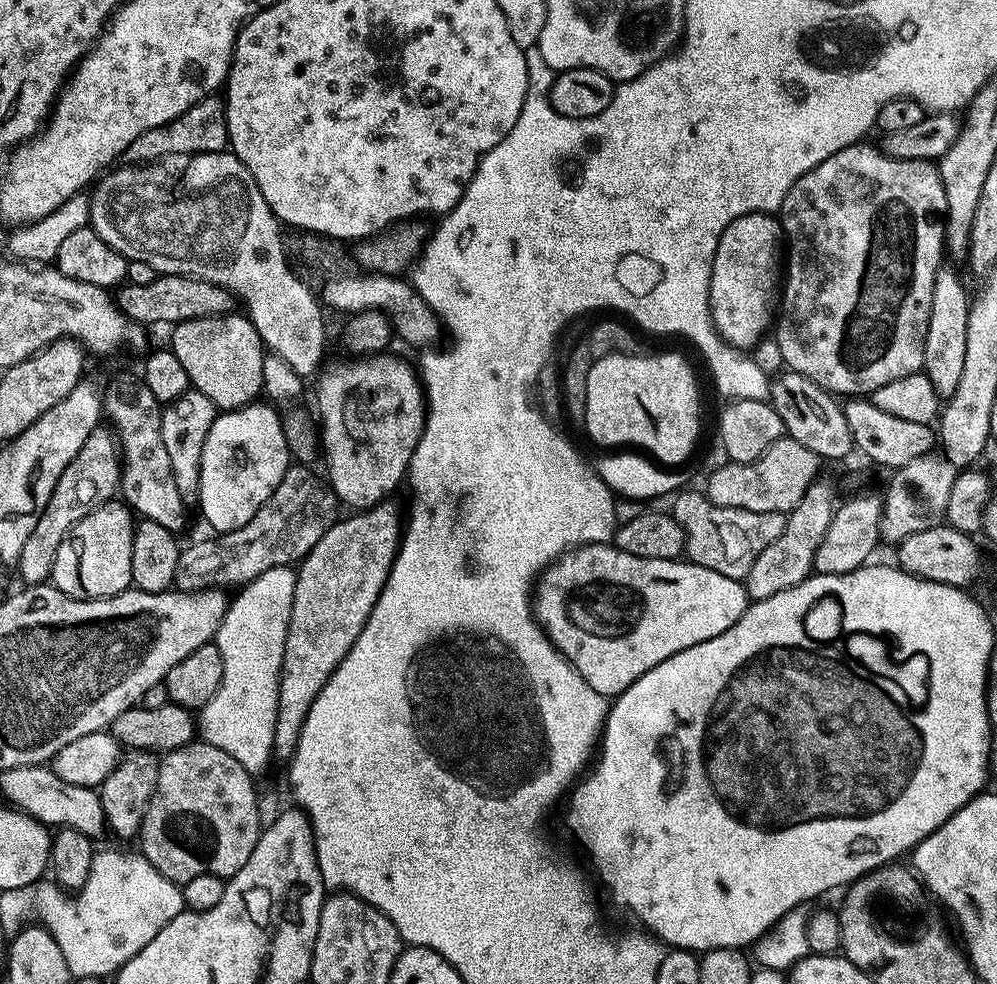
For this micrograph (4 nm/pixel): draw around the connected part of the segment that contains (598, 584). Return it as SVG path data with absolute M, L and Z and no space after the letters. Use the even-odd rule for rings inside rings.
M611 543L585 544L573 548L571 552L564 553L555 564L545 568L534 584L536 620L544 629L548 640L576 667L578 674L582 674L582 678L586 678L586 682L590 682L590 686L594 686L594 690L598 690L598 694L609 698L620 696L634 681L642 678L642 674L654 670L654 666L658 666L662 662L666 662L666 658L670 658L690 646L698 646L698 642L718 638L718 634L730 630L730 626L734 626L734 622L738 622L738 618L742 618L742 614L747 610L749 603L748 591L745 590L743 583L735 575L722 572L717 567L703 568L697 564L685 562L680 558L675 560L638 558L634 554L626 554L621 548L615 547Z

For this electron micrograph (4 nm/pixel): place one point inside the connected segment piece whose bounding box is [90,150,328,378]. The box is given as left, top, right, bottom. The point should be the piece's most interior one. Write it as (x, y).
(184, 215)

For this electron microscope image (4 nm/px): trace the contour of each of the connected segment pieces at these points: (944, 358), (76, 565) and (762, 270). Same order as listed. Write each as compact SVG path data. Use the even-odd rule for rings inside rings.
M941 266L934 278L934 294L930 304L930 322L926 330L923 371L930 378L934 390L941 398L947 398L958 390L958 378L962 378L962 365L966 362L966 326L970 292L964 289L960 276L954 269Z
M116 498L86 514L82 522L72 527L62 546L58 546L51 583L62 594L79 600L105 600L127 592L133 587L132 555L136 525L132 509Z
M751 212L742 218L738 218L734 222L730 222L730 226L726 226L726 230L720 235L718 242L718 250L714 254L714 262L712 263L712 273L710 274L710 310L712 311L712 321L716 327L716 331L728 344L734 348L741 350L752 350L756 343L760 340L760 335L764 331L771 329L774 324L774 317L778 312L778 297L782 292L782 225L775 215L767 212Z

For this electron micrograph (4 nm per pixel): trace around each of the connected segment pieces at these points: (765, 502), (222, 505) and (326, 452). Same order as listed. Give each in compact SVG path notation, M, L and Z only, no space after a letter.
M784 435L766 454L762 454L749 464L724 462L708 476L707 503L717 504L723 508L741 508L742 510L758 510L759 512L783 512L794 510L798 502L802 502L802 494L821 475L822 461L814 450L806 450L802 442L793 436Z
M253 402L244 408L221 411L207 435L200 463L198 509L204 515L205 522L213 528L213 533L233 532L246 526L246 522L250 522L250 518L254 518L254 514L258 514L260 507L272 497L278 482L282 482L290 466L290 453L284 437L284 420L275 412L276 408L271 403L260 403Z
M379 354L363 358L345 358L346 360L340 360L337 364L330 365L331 363L329 363L318 376L320 385L316 388L316 404L320 407L318 424L322 429L322 456L325 461L328 459L328 476L326 475L326 480L330 485L331 491L335 492L337 501L339 501L341 505L349 504L349 506L352 507L349 509L352 510L373 508L376 504L385 503L385 501L391 497L388 495L390 495L399 484L402 484L402 481L405 479L408 471L408 464L411 462L414 450L418 446L420 435L424 433L426 397L417 369L413 367L413 365L411 368L406 361L399 360L396 356L388 355L389 354Z

